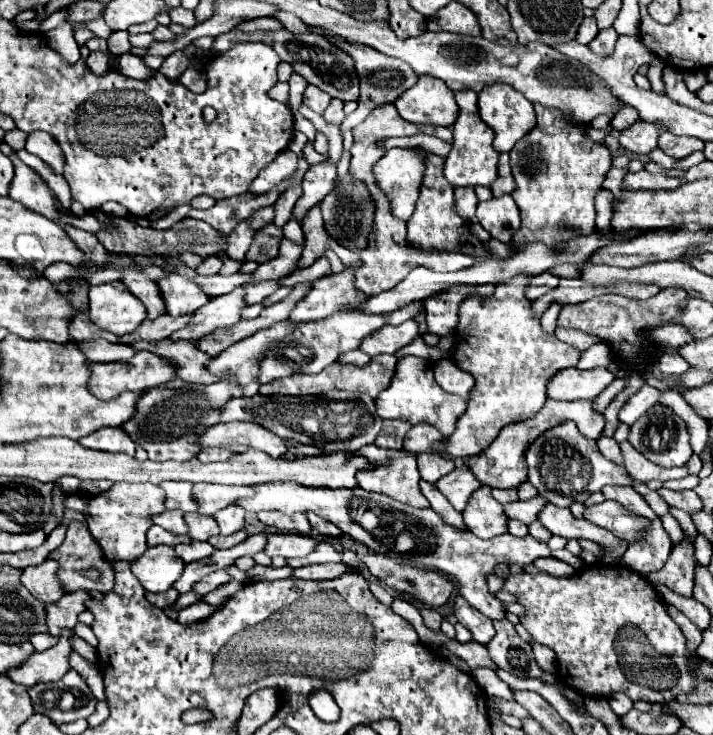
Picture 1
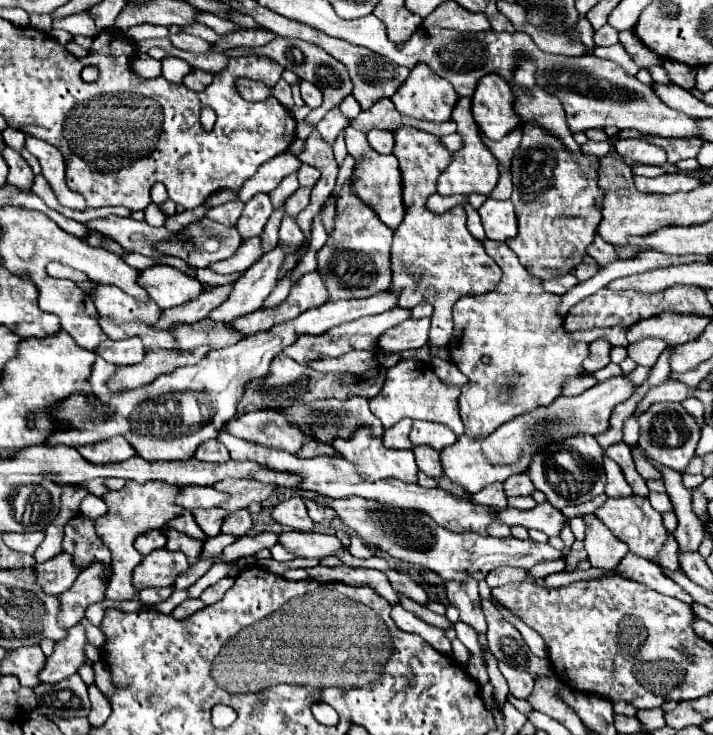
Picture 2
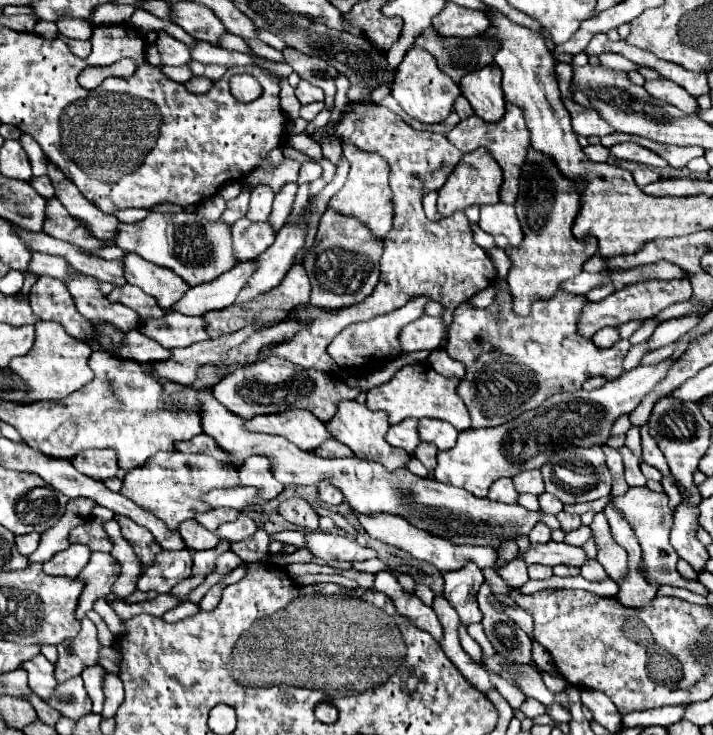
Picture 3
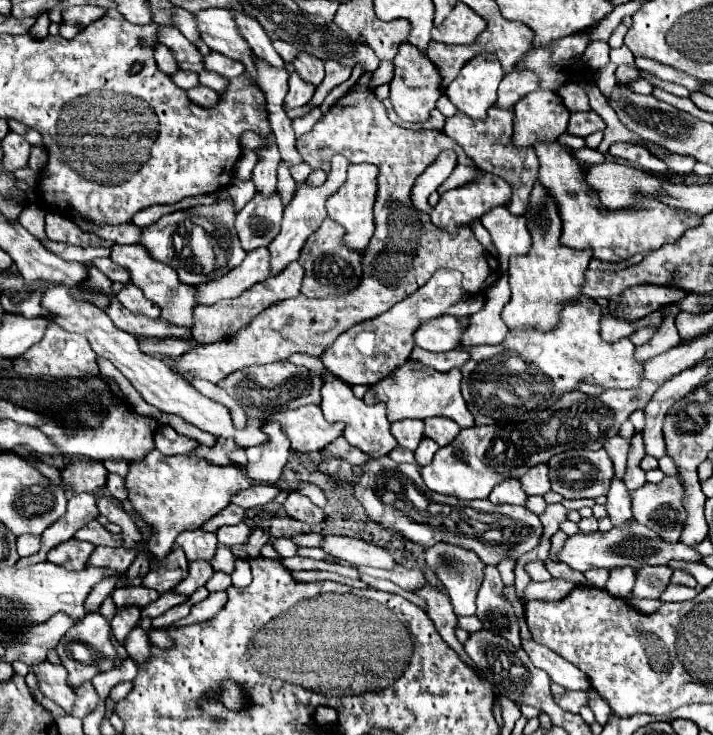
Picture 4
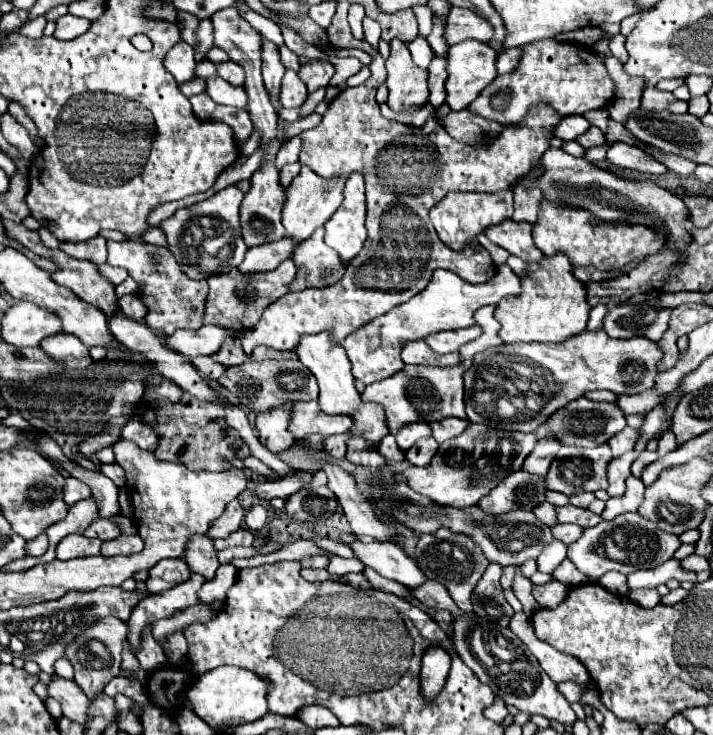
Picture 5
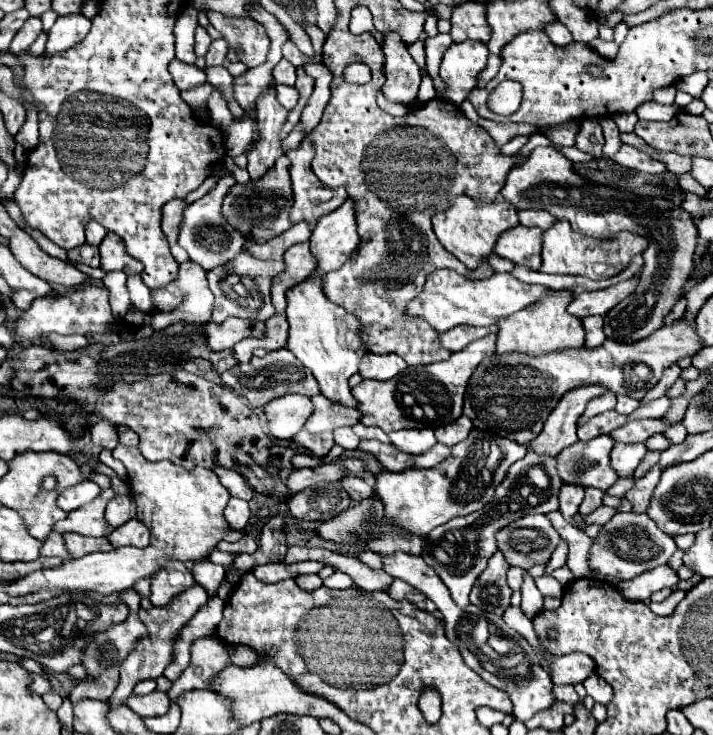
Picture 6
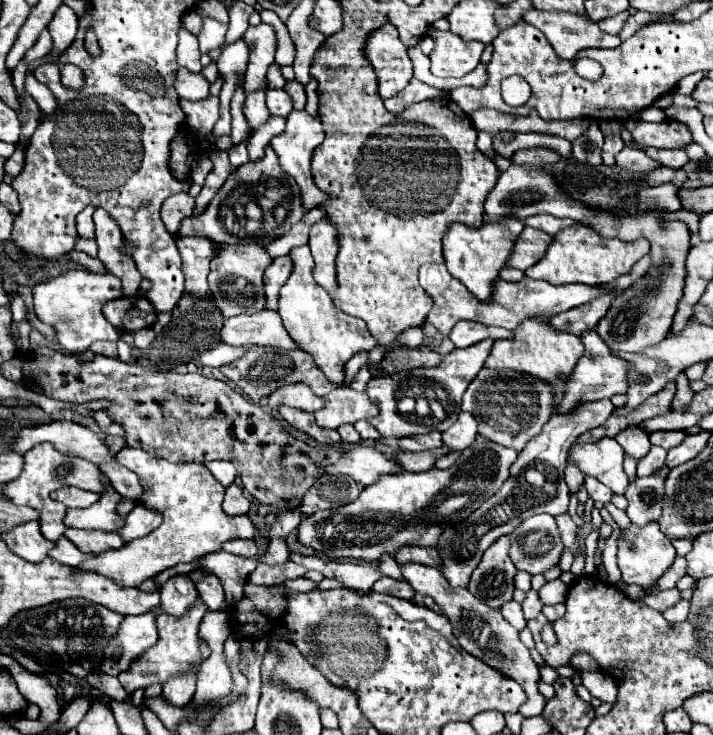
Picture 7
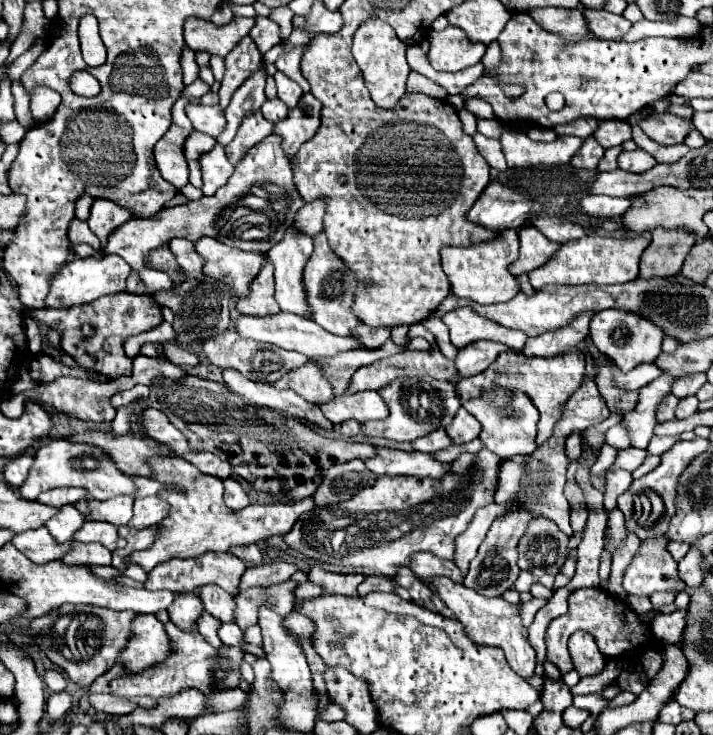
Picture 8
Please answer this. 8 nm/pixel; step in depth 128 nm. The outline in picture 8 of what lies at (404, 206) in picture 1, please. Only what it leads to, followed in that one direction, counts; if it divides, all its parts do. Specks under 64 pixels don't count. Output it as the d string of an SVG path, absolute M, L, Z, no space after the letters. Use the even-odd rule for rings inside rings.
M320 232L314 236L314 252L304 266L304 288L306 288L306 302L312 308L312 320L320 324L330 334L338 336L352 336L352 330L360 324L360 318L354 314L352 304L356 296L358 276L352 272L344 260L340 260L332 248L328 246L326 234Z

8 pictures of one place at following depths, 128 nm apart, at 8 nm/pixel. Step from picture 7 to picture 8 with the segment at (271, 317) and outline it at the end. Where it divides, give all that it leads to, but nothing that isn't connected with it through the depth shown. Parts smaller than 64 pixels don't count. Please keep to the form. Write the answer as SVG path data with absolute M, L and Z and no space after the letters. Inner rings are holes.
M288 312L274 314L272 318L236 316L234 326L236 326L236 330L240 330L240 336L244 336L244 338L276 344L276 346L280 346L284 350L294 350L294 352L306 354L308 358L330 358L330 356L350 352L350 350L364 350L364 346L356 338L352 338L352 336L342 338L342 336L328 334L326 330L316 326L316 322L312 322L308 318L302 318L302 316L296 316L296 314L288 314Z

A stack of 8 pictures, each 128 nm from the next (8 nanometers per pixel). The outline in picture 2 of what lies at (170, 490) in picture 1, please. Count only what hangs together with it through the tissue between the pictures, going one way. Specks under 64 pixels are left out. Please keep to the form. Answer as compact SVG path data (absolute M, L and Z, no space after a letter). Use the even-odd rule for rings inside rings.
M184 486L180 490L180 498L176 498L176 502L180 502L180 506L184 506L186 510L196 510L196 508L220 506L228 498L230 498L230 494L218 492L212 486L188 486L188 488Z

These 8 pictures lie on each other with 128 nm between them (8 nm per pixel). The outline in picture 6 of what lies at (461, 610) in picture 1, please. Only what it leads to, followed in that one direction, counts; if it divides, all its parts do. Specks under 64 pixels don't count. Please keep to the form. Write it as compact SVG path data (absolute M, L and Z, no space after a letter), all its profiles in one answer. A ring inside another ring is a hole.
M528 448L528 454L514 462L504 478L504 482L496 488L496 494L488 506L484 506L478 512L472 512L462 518L454 518L452 522L446 522L444 526L438 526L424 538L424 562L436 570L436 574L442 578L442 582L448 586L454 602L458 606L468 604L468 594L474 586L474 580L480 576L480 572L486 568L488 558L498 550L496 546L496 534L508 526L510 522L526 516L526 514L548 514L556 512L560 508L558 504L558 492L562 488L562 480L556 470L556 456L538 454L534 448ZM530 466L544 466L550 486L548 488L536 488L526 480L526 470Z

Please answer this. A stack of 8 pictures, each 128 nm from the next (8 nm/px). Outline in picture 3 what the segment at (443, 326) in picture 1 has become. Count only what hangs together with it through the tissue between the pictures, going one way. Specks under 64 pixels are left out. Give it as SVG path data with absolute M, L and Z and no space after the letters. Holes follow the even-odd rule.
M356 102L350 104L350 108L342 114L340 122L336 122L334 126L316 128L310 134L310 138L316 142L324 138L352 142L364 152L380 154L390 166L394 226L382 240L384 254L380 260L380 280L374 292L364 302L340 308L336 312L326 312L324 308L312 304L296 306L296 310L292 310L292 318L296 318L296 322L304 322L306 328L296 332L290 340L264 346L264 350L260 350L258 354L258 360L276 356L282 360L290 360L302 368L316 368L322 372L335 373L341 367L332 362L326 348L332 342L332 338L342 330L342 326L388 314L404 306L410 298L418 294L430 296L432 300L440 302L446 308L442 318L448 318L450 322L452 312L458 304L472 298L480 290L492 286L492 280L496 278L496 268L488 252L474 242L470 222L468 218L464 218L464 214L460 214L460 218L442 218L438 222L432 222L424 216L422 192L440 190L452 174L452 170L456 168L458 160L462 158L462 152L456 146L452 146L444 134L416 132L406 122L402 122L400 116L392 110L378 104ZM444 348L430 352L430 356L428 356L426 362L428 362L438 374L442 374L442 376L456 376L456 378L462 378L464 372L466 372L466 370L464 370L464 364L458 362L458 360L452 360L452 358L446 354Z

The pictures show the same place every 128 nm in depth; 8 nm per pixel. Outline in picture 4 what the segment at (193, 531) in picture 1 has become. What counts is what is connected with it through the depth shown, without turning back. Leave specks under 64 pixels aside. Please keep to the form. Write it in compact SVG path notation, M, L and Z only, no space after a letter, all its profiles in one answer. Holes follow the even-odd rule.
M228 504L220 514L212 516L212 518L202 526L202 530L206 530L206 532L216 532L216 530L222 528L222 526L242 522L244 516L246 516L246 512L244 512L242 506L238 506L238 504Z

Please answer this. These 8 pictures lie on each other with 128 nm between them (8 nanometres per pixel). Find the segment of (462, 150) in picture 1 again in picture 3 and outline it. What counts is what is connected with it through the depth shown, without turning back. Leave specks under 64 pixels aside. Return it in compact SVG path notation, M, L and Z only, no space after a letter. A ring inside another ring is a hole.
M458 96L456 100L454 100L454 106L452 106L452 110L464 120L466 116L472 116L472 108L468 106L468 100L464 98L464 96ZM476 150L464 154L458 162L456 170L450 174L448 182L438 190L438 212L446 218L454 212L466 210L472 204L498 204L500 202L500 186L502 186L502 170L500 166L486 154L486 150Z

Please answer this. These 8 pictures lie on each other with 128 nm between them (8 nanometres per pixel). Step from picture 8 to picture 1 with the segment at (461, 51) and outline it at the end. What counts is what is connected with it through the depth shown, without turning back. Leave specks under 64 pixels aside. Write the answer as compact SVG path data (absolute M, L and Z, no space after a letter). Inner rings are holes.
M508 84L484 86L484 90L478 94L478 114L482 122L494 130L494 148L498 152L510 152L512 146L536 124L534 106Z

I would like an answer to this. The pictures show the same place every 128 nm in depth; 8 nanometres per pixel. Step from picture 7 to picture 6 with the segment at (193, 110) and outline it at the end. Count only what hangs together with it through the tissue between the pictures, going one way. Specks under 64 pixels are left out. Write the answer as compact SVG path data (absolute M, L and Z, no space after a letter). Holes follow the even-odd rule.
M206 82L206 84L198 86L198 88L192 88L192 90L182 92L182 100L194 110L196 116L208 116L208 114L206 114L206 112L208 112L208 98L210 98L212 90L214 90L214 88Z

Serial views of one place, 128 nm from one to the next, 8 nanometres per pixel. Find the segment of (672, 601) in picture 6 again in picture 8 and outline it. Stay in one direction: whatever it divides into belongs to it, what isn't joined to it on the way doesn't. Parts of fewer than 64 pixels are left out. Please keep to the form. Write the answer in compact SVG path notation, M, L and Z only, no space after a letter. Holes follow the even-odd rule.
M676 610L674 614L658 614L652 620L652 634L660 644L676 644L680 642L680 634L684 630L686 610Z

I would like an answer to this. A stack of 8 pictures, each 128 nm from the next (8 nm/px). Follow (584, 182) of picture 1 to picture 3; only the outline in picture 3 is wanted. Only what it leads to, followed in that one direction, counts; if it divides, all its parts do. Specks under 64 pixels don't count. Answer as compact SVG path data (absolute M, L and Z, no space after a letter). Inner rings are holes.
M528 150L528 158L524 164L524 174L520 182L520 198L516 200L516 214L524 230L524 242L516 250L508 252L512 260L512 268L508 274L510 294L512 294L512 310L518 316L530 314L530 308L536 300L552 298L560 292L560 284L566 278L574 278L582 272L582 264L598 252L596 240L590 238L588 246L576 242L572 234L572 222L576 216L576 206L580 196L576 194L576 186L568 182L544 154L536 150Z

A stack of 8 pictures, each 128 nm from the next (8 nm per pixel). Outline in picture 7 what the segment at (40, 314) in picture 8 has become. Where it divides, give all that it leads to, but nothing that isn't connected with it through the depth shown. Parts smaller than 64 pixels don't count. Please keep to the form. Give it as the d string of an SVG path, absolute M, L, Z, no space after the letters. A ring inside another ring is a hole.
M122 296L110 300L102 308L104 318L118 330L118 332L138 332L144 328L152 328L156 322L156 310L144 296ZM94 342L90 346L90 350L94 354L102 354L102 356L108 356L108 358L118 358L116 356L116 342Z

